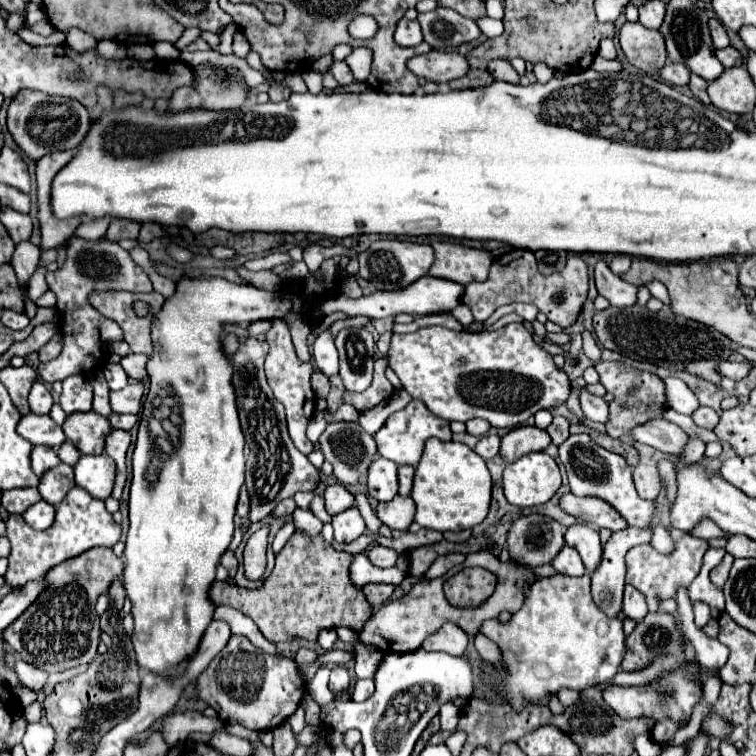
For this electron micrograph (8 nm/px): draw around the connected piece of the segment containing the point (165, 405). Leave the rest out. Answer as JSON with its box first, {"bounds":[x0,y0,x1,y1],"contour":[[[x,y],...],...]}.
{"bounds":[123,277,307,679],"contour":[[[199,277],[199,279],[181,279],[177,283],[177,293],[165,301],[161,311],[155,315],[153,325],[151,325],[151,337],[155,339],[155,355],[151,355],[151,361],[147,365],[149,377],[151,377],[151,387],[149,395],[143,405],[141,413],[141,423],[139,423],[139,435],[137,435],[137,445],[133,453],[133,483],[131,483],[131,497],[129,497],[129,531],[127,531],[127,541],[125,541],[125,571],[123,571],[123,585],[127,591],[127,597],[133,603],[133,621],[135,629],[131,633],[131,641],[135,647],[135,659],[137,665],[143,669],[149,669],[151,673],[165,677],[165,679],[175,679],[183,675],[187,669],[187,663],[193,659],[193,655],[199,649],[203,631],[213,619],[213,609],[215,605],[209,599],[209,587],[215,581],[215,569],[219,565],[221,555],[227,551],[231,539],[233,539],[233,515],[235,515],[235,505],[239,497],[239,489],[245,483],[245,437],[239,427],[239,417],[237,417],[237,407],[235,407],[235,391],[231,391],[231,363],[227,363],[227,357],[221,349],[221,325],[223,323],[239,323],[239,321],[259,321],[259,319],[275,319],[275,317],[287,317],[291,313],[295,315],[305,315],[307,311],[307,297],[301,293],[283,293],[283,291],[261,291],[253,285],[235,285],[225,279],[217,277]]]}

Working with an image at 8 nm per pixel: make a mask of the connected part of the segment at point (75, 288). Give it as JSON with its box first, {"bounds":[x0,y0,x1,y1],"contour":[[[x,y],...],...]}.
{"bounds":[39,237,153,383],"contour":[[[69,237],[65,247],[67,247],[65,265],[57,271],[47,273],[47,285],[57,295],[61,331],[65,335],[61,355],[49,363],[39,365],[39,375],[47,383],[63,381],[67,375],[73,373],[91,373],[99,369],[107,357],[109,341],[123,339],[121,327],[113,319],[101,315],[89,305],[87,297],[91,291],[109,291],[109,289],[133,291],[133,293],[153,291],[149,277],[131,259],[131,255],[125,249],[121,249],[117,243],[103,243],[103,239],[85,241],[79,237]]]}

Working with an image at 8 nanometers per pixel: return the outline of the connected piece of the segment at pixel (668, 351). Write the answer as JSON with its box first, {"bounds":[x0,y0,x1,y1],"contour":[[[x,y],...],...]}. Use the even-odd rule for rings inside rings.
{"bounds":[593,305,733,383],"contour":[[[639,305],[625,309],[609,307],[605,311],[595,313],[593,327],[599,337],[599,343],[609,351],[627,355],[635,361],[647,361],[659,367],[667,367],[671,371],[689,371],[713,383],[717,383],[715,365],[721,359],[729,359],[733,351],[733,343],[725,335],[719,335],[719,331],[711,327],[703,327],[701,323],[679,319],[667,307],[659,313],[649,313],[645,307]]]}

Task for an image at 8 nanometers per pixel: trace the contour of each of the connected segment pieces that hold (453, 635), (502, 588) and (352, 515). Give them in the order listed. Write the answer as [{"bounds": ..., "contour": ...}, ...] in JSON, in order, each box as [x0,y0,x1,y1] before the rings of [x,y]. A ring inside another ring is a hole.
[{"bounds":[423,625,467,655],"contour":[[[443,625],[437,633],[433,633],[433,637],[427,637],[423,641],[423,649],[425,651],[445,651],[445,653],[453,653],[453,655],[463,655],[463,651],[467,649],[467,633],[457,627],[457,625]]]},{"bounds":[467,551,537,623],"contour":[[[487,551],[469,553],[467,561],[475,561],[475,565],[489,569],[499,579],[495,593],[487,601],[483,601],[479,607],[475,607],[475,609],[481,609],[481,623],[485,619],[495,619],[501,611],[511,611],[511,613],[519,611],[523,607],[525,589],[533,581],[537,581],[537,575],[531,569],[511,561],[503,563]]]},{"bounds":[331,505,365,543],"contour":[[[355,505],[351,509],[335,515],[331,525],[335,529],[335,541],[339,541],[339,543],[355,541],[359,535],[365,533],[365,521]]]}]

